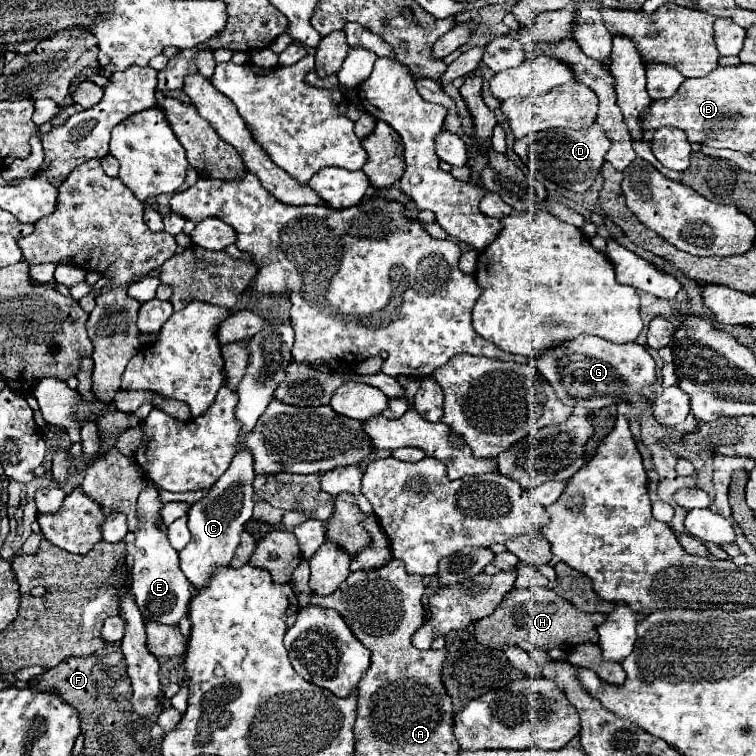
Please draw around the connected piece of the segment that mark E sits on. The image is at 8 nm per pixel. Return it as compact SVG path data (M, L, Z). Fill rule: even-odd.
M154 482L140 492L138 498L138 526L134 530L134 556L132 556L132 584L130 592L140 606L140 612L146 620L162 622L162 624L178 624L182 616L188 614L188 602L196 594L188 578L178 564L178 552L170 546L166 532L160 528L160 490Z

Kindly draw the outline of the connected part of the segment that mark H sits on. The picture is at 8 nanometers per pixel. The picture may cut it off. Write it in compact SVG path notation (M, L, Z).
M524 588L524 590L510 590L502 604L480 622L474 622L474 636L480 644L496 650L504 650L506 646L520 646L526 652L532 648L552 650L560 648L570 652L578 644L596 644L598 634L596 628L604 622L604 614L586 614L570 606L568 600L556 596L548 588Z

